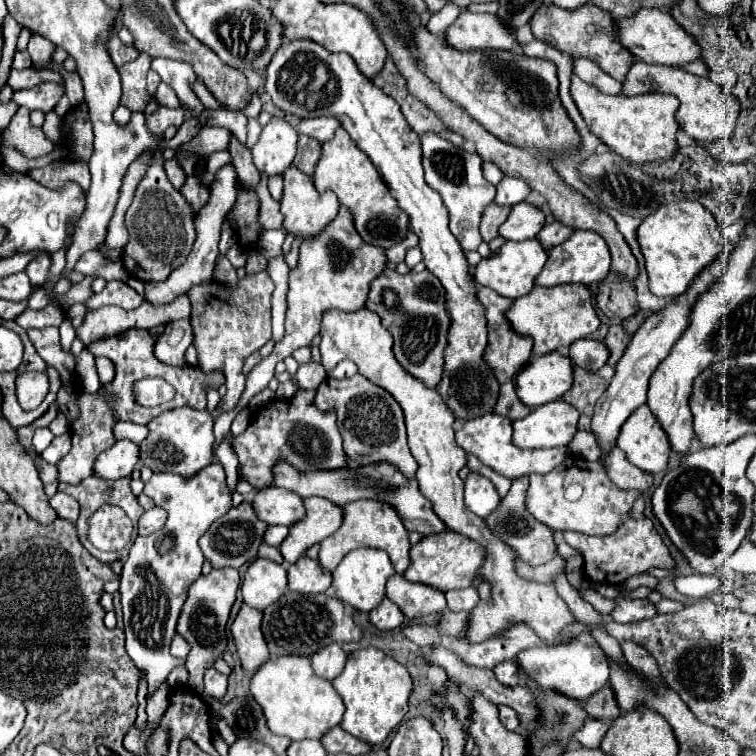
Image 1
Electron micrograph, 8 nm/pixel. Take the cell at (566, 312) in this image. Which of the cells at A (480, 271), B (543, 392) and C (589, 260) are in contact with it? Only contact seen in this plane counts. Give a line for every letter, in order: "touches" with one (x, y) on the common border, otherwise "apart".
A: touches (524, 295)
B: touches (545, 353)
C: touches (562, 284)

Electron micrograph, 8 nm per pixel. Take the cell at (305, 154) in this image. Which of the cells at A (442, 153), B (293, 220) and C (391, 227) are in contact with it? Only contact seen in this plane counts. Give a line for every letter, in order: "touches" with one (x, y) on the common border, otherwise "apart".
A: apart
B: touches (301, 171)
C: touches (318, 159)

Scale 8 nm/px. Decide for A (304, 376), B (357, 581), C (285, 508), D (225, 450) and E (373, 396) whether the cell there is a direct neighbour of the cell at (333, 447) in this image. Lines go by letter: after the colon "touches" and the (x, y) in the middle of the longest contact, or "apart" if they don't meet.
A: touches (309, 388)
B: apart
C: touches (264, 487)
D: touches (236, 457)
E: touches (336, 421)

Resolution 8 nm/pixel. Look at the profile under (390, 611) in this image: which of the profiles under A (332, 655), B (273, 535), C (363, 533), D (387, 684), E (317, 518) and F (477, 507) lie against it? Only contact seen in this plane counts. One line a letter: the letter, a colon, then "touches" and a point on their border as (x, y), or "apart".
A: apart
B: apart
C: apart
D: apart
E: apart
F: apart

